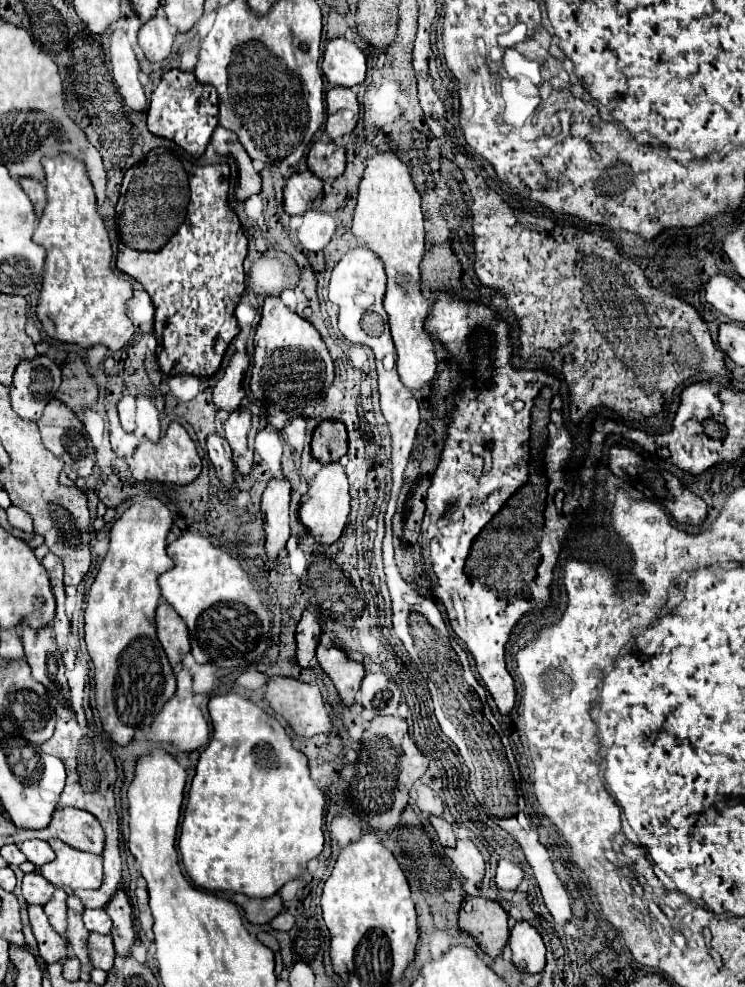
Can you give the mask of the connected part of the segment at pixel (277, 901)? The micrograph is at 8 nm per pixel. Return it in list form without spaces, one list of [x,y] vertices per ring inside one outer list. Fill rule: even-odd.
[[[235,893],[233,901],[243,907],[245,917],[251,923],[259,923],[259,925],[261,923],[269,923],[283,909],[281,895],[273,895],[269,899],[251,899],[251,897],[243,895],[243,893]]]

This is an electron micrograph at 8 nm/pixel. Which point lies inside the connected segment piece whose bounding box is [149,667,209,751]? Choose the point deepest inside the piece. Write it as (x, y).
(180, 722)

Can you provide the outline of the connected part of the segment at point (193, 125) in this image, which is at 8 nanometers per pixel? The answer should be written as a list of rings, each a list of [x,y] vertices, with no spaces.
[[[169,69],[163,73],[159,87],[151,95],[151,105],[147,111],[147,127],[153,135],[167,137],[183,147],[193,157],[203,155],[211,133],[217,127],[217,91],[211,85],[203,85],[193,73],[181,69]]]

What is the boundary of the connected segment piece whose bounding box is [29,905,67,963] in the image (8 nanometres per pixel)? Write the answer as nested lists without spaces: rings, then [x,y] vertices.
[[[29,905],[29,921],[33,935],[37,939],[39,955],[45,959],[45,963],[55,963],[67,957],[67,949],[65,949],[67,941],[53,931],[41,905]]]

